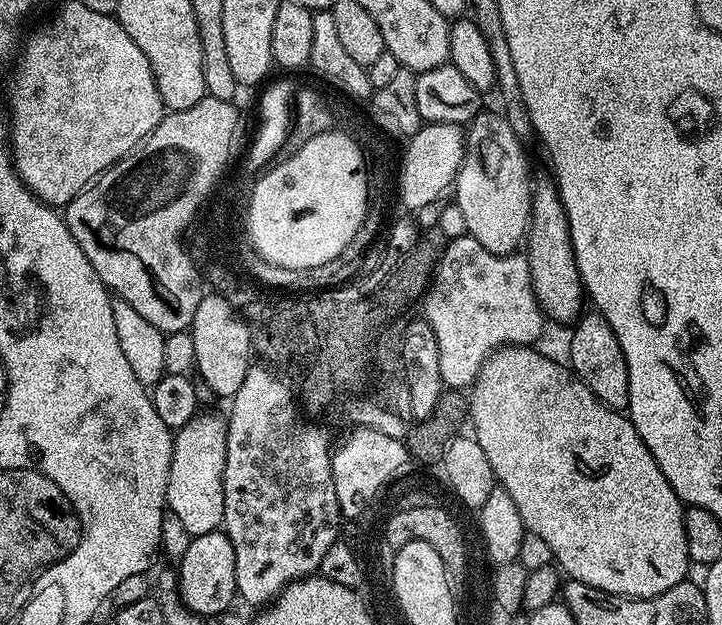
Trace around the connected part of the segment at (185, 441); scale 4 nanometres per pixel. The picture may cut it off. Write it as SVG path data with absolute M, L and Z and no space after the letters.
M193 416L186 426L175 433L172 442L172 461L170 462L170 478L168 479L168 498L166 508L180 519L182 527L188 531L189 537L201 536L217 531L224 523L224 471L226 470L226 442L228 426L223 419L216 416Z

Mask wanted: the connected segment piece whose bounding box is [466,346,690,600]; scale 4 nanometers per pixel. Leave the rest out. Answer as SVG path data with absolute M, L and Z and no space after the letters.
M509 346L491 352L485 358L475 382L470 386L472 397L470 394L466 400L467 415L469 417L472 415L471 435L478 442L478 446L482 446L486 458L490 458L490 466L496 475L497 485L504 488L506 494L510 494L510 498L514 498L514 506L518 506L518 514L525 529L538 534L538 538L546 541L546 546L550 546L552 551L553 561L565 577L586 582L586 586L594 586L603 592L615 596L631 596L634 600L645 600L670 590L670 586L685 583L687 576L684 575L690 568L686 530L683 528L686 508L680 495L672 489L670 482L666 482L666 474L662 474L658 462L654 462L654 454L646 450L646 442L642 442L638 430L634 430L627 415L621 414L617 409L607 408L565 365L564 369L562 365L555 364L550 357L535 352L536 350L532 346Z

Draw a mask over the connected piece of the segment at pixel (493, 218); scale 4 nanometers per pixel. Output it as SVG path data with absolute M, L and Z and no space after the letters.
M481 110L467 125L464 161L456 175L454 203L466 218L467 235L499 256L515 253L528 231L534 180L528 177L524 152L525 145L514 136L503 115Z

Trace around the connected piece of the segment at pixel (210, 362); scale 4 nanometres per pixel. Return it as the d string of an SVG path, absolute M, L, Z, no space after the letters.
M220 294L214 295L218 296L205 295L201 299L192 319L190 333L196 355L194 368L196 372L200 371L200 376L210 391L231 398L236 395L238 386L242 386L246 378L254 356L253 344L247 340L244 328L236 320L232 320L232 315L237 309L232 304L228 305Z

